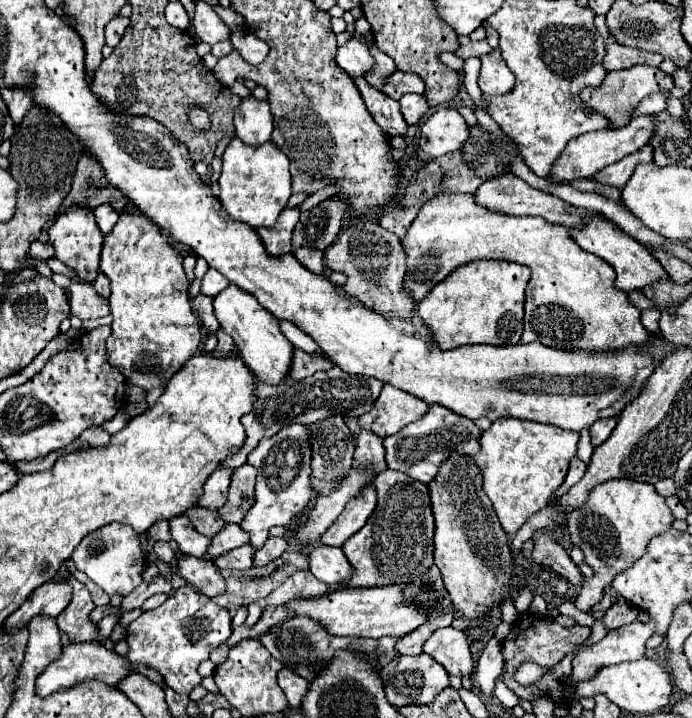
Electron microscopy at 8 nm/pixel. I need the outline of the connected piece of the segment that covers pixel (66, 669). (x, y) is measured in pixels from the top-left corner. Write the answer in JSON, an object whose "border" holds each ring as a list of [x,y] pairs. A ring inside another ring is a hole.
{"border":[[[84,642],[84,644],[78,644],[78,646],[66,646],[64,652],[62,652],[62,656],[60,656],[56,662],[52,662],[52,664],[38,676],[38,680],[36,680],[36,694],[42,696],[42,698],[46,698],[46,696],[50,696],[52,692],[56,692],[58,688],[68,688],[68,686],[74,686],[74,684],[82,684],[82,682],[86,682],[86,680],[100,680],[100,682],[104,682],[104,684],[108,684],[108,686],[118,686],[122,678],[126,678],[126,676],[130,676],[130,674],[134,674],[134,672],[146,676],[148,680],[152,680],[154,684],[162,686],[162,688],[166,686],[164,676],[162,676],[158,670],[150,668],[148,664],[134,664],[134,662],[128,662],[128,660],[122,658],[120,654],[106,650],[102,642]]]}

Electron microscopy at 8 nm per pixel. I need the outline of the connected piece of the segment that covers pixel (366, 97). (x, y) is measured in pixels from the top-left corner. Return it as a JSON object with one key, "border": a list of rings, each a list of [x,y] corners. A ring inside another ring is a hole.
{"border":[[[352,76],[368,112],[372,114],[372,118],[376,120],[376,124],[388,134],[388,136],[406,136],[408,126],[406,120],[402,118],[400,112],[400,104],[398,100],[388,98],[386,94],[382,94],[380,90],[376,90],[374,86],[370,86],[364,78],[360,76]]]}

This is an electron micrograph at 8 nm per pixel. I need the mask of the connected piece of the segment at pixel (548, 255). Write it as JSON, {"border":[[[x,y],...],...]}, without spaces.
{"border":[[[440,192],[422,206],[402,244],[408,252],[406,288],[416,302],[458,266],[474,260],[488,258],[528,266],[532,274],[524,304],[524,344],[538,340],[560,350],[606,352],[630,344],[642,348],[650,338],[640,322],[640,310],[628,302],[622,290],[614,288],[614,270],[598,256],[584,252],[566,226],[530,216],[490,212],[476,204],[476,192]]]}

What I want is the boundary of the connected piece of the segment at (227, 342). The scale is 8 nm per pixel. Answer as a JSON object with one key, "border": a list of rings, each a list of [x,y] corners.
{"border":[[[218,330],[218,332],[216,332],[216,338],[218,338],[218,344],[216,344],[216,348],[214,348],[214,354],[216,354],[218,358],[228,356],[228,354],[232,352],[232,348],[234,348],[232,338],[230,338],[224,330]]]}

